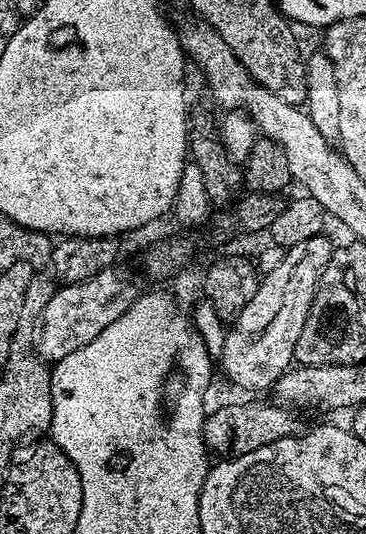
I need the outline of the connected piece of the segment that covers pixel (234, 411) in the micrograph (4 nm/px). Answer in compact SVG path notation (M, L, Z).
M279 402L272 404L228 404L225 408L216 408L204 418L204 447L216 458L231 458L250 454L250 450L262 450L270 442L282 438L299 436L305 431L306 424L299 420L291 407Z

